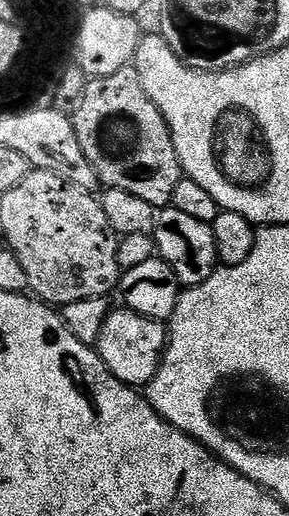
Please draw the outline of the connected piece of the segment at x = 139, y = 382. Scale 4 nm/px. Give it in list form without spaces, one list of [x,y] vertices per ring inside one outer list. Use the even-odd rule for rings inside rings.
[[[119,307],[107,317],[100,331],[96,353],[101,364],[106,366],[106,372],[115,381],[131,387],[146,387],[160,367],[167,340],[168,329],[163,322],[152,321],[147,317],[136,315],[131,309]]]

